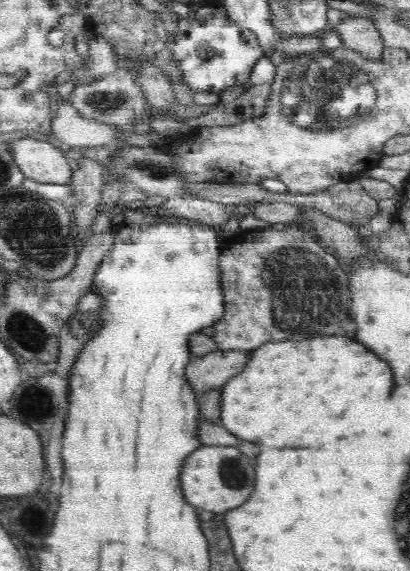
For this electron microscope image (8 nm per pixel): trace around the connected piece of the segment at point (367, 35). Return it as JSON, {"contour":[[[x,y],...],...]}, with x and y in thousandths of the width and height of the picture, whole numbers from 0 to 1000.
{"contour":[[[820,32],[815,51],[834,70],[834,81],[873,91],[895,105],[924,105],[939,77],[924,54],[895,32]]]}

